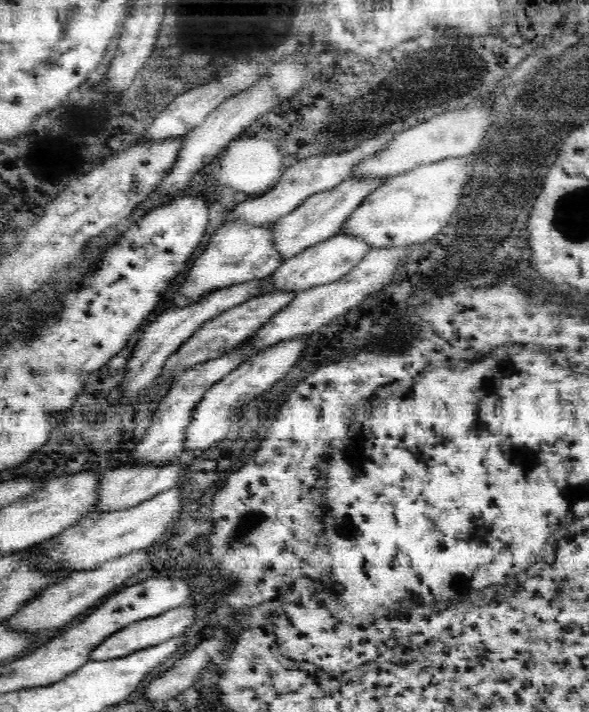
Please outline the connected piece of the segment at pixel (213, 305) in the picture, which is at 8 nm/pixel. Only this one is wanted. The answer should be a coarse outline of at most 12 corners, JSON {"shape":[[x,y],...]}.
{"shape":[[270,277],[220,288],[160,314],[139,336],[120,385],[136,402],[209,318],[258,296]]}

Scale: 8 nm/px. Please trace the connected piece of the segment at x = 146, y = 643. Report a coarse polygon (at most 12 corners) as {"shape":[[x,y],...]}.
{"shape":[[182,606],[126,625],[92,661],[117,659],[184,634],[196,618]]}

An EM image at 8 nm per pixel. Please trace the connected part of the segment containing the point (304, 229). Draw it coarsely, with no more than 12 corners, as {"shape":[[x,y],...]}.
{"shape":[[350,178],[273,224],[282,260],[341,229],[388,178]]}

